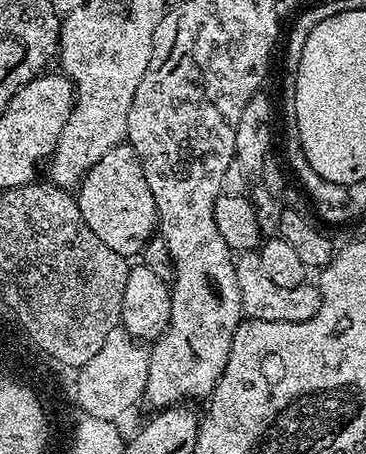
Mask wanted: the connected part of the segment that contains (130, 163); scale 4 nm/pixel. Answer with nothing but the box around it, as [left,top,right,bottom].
[77,144,159,259]

